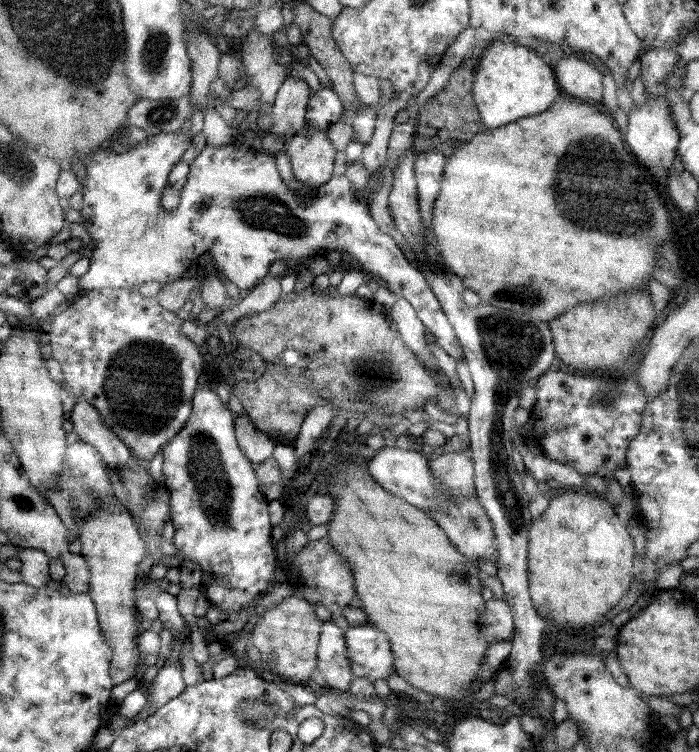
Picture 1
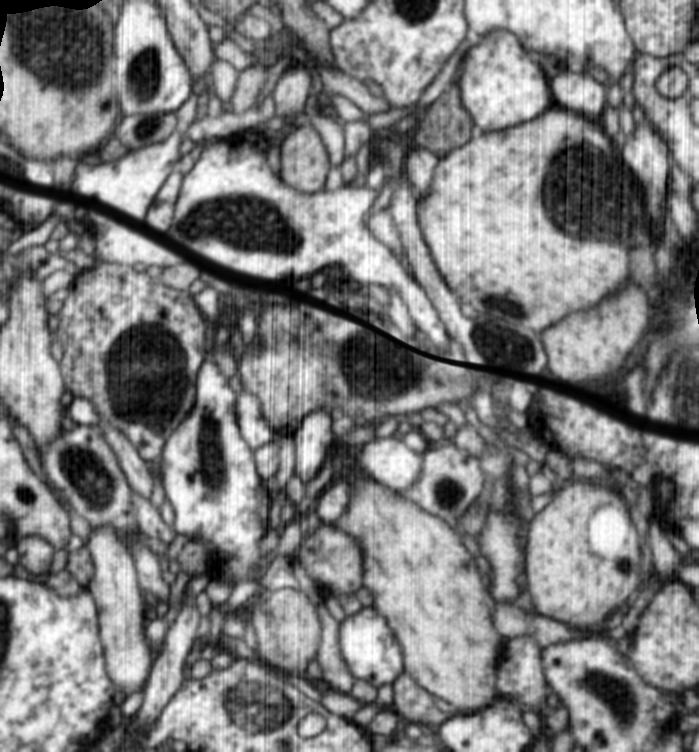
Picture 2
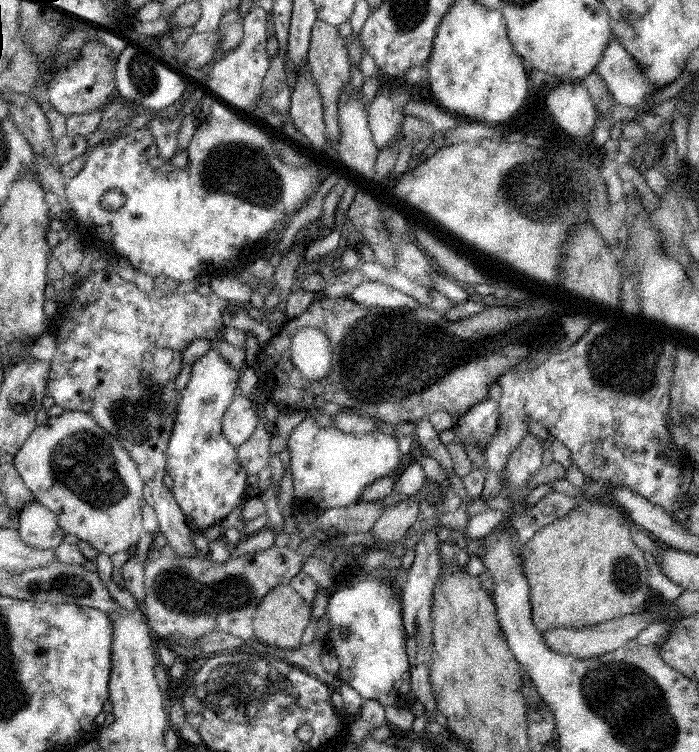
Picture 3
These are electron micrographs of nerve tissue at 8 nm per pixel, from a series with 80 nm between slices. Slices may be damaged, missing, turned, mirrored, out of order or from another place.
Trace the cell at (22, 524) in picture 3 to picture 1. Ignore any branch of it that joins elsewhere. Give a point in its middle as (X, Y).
(36, 566)

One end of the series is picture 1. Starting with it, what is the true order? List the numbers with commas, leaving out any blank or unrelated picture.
1, 2, 3

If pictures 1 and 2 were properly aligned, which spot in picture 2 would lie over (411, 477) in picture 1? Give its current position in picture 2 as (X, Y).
(414, 468)

